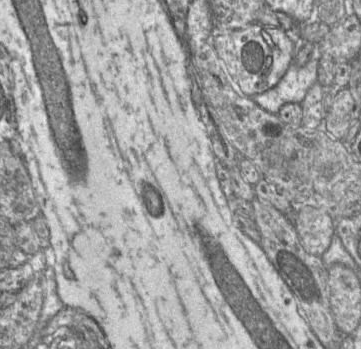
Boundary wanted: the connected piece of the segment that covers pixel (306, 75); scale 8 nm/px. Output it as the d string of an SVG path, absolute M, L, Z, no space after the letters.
M311 58L301 67L292 62L275 86L247 97L272 114L277 114L286 103L300 104L308 89L317 82L318 62L319 59Z

